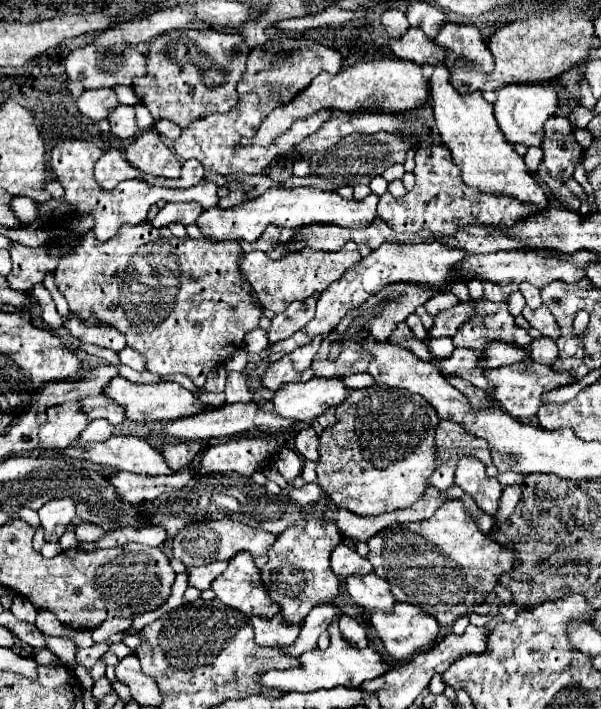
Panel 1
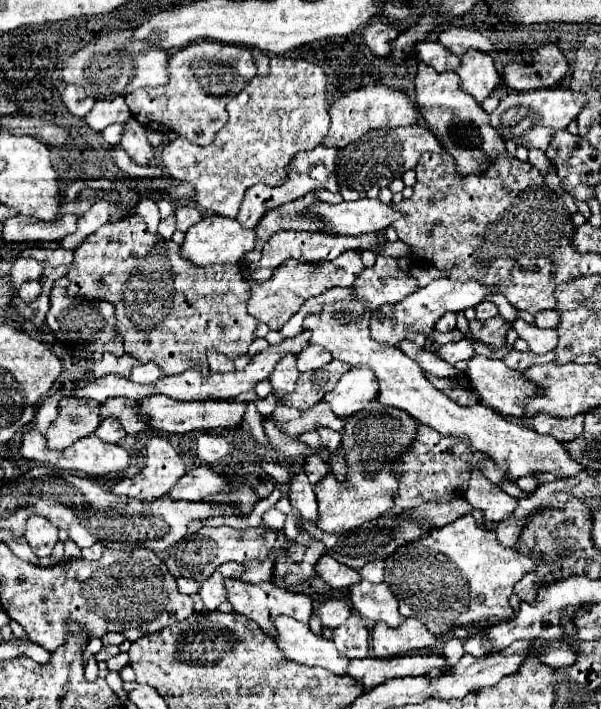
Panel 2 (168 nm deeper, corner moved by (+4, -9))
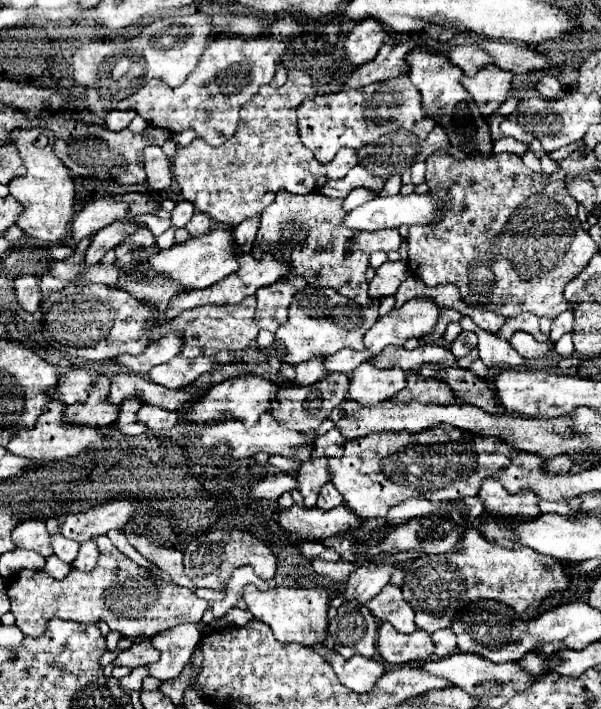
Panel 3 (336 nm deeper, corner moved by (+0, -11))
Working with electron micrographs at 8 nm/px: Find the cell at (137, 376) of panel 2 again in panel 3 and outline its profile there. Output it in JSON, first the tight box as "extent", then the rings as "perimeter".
{"extent":[150,352,224,388],"perimeter":[[[218,352],[216,356],[198,356],[196,360],[188,360],[184,356],[176,356],[166,364],[160,364],[150,370],[152,382],[166,386],[166,388],[184,388],[196,384],[204,372],[212,372],[212,364],[224,364],[224,354]]]}

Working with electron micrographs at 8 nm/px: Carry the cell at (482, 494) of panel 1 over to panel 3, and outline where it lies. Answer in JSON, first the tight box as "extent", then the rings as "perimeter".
{"extent":[478,480,540,518],"perimeter":[[[484,480],[478,496],[484,502],[486,512],[492,516],[500,516],[500,518],[540,516],[538,510],[540,498],[530,488],[522,488],[516,494],[508,494],[498,480]]]}

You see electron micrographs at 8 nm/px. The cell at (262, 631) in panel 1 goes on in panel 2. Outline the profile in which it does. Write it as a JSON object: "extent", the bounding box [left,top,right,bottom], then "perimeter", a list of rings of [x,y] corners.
{"extent":[272,616,348,676],"perimeter":[[[282,616],[276,620],[276,636],[272,636],[278,650],[292,662],[306,666],[320,666],[338,676],[346,674],[348,656],[340,654],[334,642],[316,636],[310,626]]]}

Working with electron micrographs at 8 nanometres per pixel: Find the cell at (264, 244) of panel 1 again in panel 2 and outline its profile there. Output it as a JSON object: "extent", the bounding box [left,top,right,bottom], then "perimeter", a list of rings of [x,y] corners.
{"extent":[244,192,322,262],"perimeter":[[[310,192],[310,194],[306,194],[304,198],[300,198],[300,200],[294,200],[294,202],[290,202],[290,204],[284,204],[284,206],[280,206],[280,208],[274,208],[274,210],[268,210],[266,214],[264,214],[264,218],[258,222],[258,228],[256,228],[256,248],[252,250],[252,252],[248,252],[246,256],[244,256],[244,260],[248,260],[248,262],[254,262],[254,260],[258,260],[260,256],[260,250],[262,250],[262,246],[264,246],[264,242],[272,236],[272,234],[276,234],[278,230],[288,230],[288,228],[302,228],[304,230],[304,224],[306,224],[306,230],[318,230],[320,232],[320,226],[322,226],[322,222],[318,222],[318,220],[306,220],[304,222],[304,218],[298,218],[298,212],[302,212],[306,206],[310,206],[310,204],[314,204],[316,202],[316,196]]]}

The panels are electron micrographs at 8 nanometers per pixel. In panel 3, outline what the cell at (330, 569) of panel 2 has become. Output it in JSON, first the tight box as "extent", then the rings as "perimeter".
{"extent":[312,560,354,582],"perimeter":[[[312,560],[312,566],[318,574],[324,574],[336,582],[346,582],[354,566],[350,562],[326,562],[326,560]]]}

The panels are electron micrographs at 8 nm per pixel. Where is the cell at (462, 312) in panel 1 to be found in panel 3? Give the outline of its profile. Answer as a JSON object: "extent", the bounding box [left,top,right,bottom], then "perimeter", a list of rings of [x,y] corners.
{"extent":[496,314,548,342],"perimeter":[[[520,314],[520,316],[506,319],[504,326],[496,333],[497,336],[509,340],[514,332],[524,330],[530,332],[538,342],[548,342],[548,338],[538,328],[538,318],[532,314]]]}

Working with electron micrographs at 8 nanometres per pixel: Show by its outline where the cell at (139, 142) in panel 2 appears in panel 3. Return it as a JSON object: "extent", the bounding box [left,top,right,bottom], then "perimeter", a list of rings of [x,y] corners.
{"extent":[144,146,172,192],"perimeter":[[[148,146],[144,150],[144,168],[146,168],[146,182],[150,188],[164,192],[172,186],[172,170],[170,170],[170,160],[162,152],[160,146]]]}

